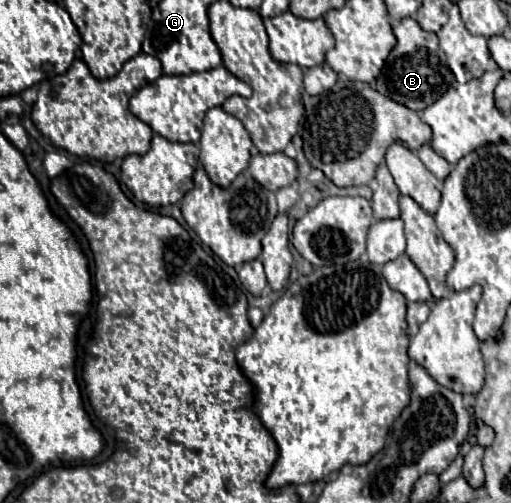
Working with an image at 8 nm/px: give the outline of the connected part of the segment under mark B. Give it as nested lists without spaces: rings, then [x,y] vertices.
[[[411,17],[401,19],[393,27],[393,35],[397,37],[397,45],[391,49],[377,77],[377,91],[413,111],[423,111],[447,91],[447,87],[455,77],[449,71],[449,65],[443,49],[439,47],[437,35],[423,31],[415,19]]]

